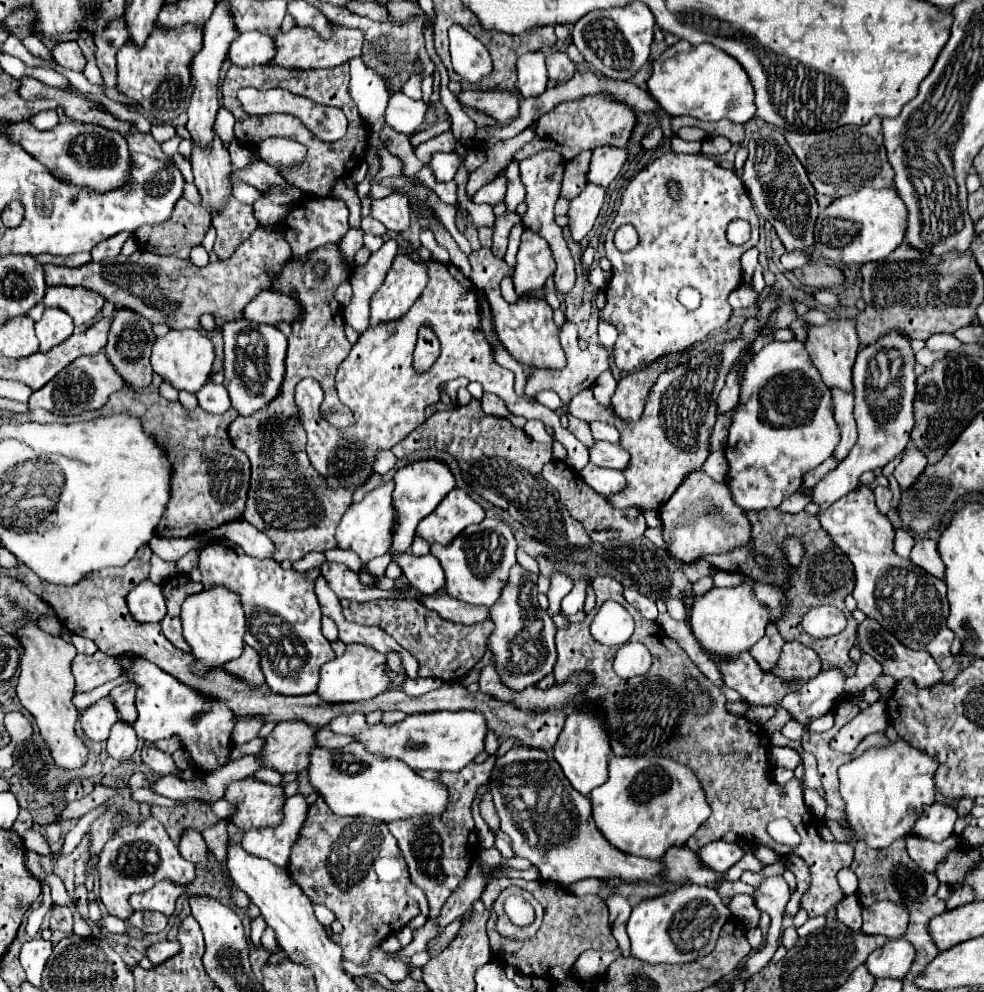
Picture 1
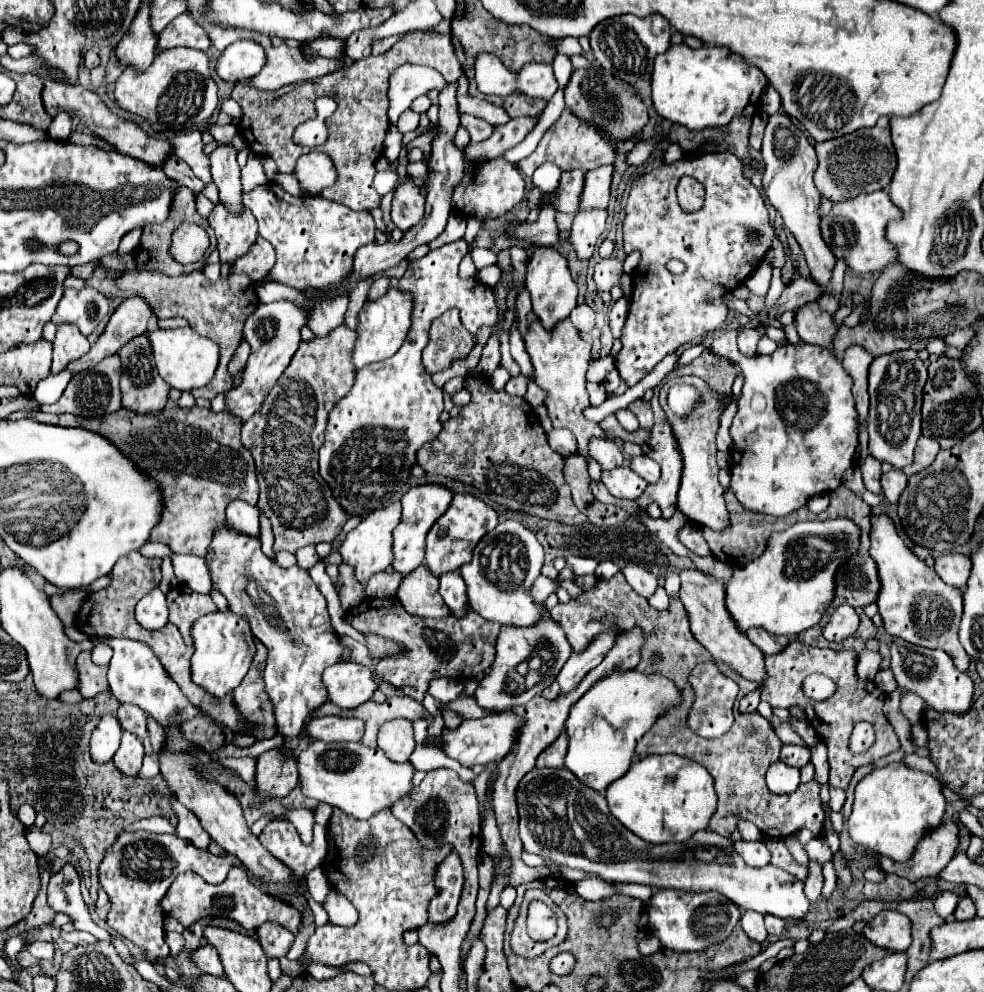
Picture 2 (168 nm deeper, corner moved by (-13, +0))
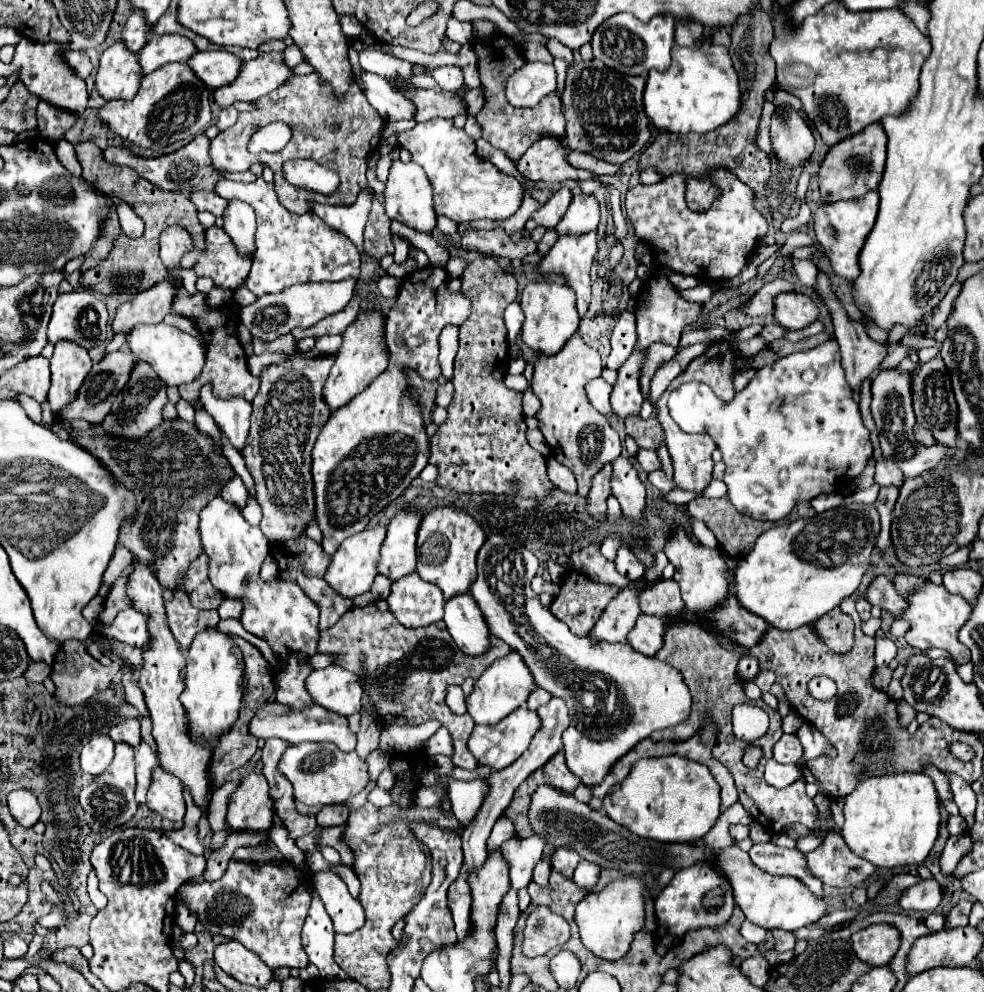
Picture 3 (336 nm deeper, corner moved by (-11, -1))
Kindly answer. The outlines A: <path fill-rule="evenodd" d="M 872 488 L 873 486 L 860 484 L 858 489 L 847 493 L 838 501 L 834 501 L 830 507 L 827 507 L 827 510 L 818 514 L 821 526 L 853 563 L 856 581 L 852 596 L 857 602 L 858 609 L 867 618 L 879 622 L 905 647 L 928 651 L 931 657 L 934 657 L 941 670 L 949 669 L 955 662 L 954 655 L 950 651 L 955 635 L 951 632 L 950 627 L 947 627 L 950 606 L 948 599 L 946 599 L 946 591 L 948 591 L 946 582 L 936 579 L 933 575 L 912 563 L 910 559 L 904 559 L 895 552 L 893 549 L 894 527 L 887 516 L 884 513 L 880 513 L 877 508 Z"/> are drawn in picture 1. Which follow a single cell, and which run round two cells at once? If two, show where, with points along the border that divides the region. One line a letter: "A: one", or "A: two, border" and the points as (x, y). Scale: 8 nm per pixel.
A: one

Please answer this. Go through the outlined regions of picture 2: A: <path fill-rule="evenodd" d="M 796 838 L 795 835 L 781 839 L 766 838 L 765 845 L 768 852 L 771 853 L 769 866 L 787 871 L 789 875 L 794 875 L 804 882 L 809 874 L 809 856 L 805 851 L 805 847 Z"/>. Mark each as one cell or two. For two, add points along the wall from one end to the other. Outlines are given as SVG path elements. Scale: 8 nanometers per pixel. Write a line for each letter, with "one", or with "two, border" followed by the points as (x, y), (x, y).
A: two, border (783, 838), (783, 842), (791, 856), (800, 865), (807, 866)

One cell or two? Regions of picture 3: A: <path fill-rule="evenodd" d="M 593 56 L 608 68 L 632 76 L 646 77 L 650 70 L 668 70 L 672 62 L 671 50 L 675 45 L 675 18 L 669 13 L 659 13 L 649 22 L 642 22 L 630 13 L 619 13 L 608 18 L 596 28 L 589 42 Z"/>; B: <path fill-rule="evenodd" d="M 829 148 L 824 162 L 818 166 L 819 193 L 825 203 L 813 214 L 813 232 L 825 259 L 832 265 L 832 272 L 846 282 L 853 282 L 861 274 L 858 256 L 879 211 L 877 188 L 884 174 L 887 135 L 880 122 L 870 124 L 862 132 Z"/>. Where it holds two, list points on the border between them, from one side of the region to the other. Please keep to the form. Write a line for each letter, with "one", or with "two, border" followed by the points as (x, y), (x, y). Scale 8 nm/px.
A: one
B: two, border (876, 190), (871, 189), (859, 197), (838, 199), (825, 203)

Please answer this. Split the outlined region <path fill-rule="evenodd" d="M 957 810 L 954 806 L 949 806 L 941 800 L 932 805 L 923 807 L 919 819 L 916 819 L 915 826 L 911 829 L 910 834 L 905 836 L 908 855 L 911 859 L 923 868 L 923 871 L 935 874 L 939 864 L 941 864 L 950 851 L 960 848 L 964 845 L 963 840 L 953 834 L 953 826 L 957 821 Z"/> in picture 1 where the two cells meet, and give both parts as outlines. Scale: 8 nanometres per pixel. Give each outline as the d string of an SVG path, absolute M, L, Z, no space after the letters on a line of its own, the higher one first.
M937 800L932 805L923 807L910 834L920 839L931 840L932 843L941 843L953 834L957 815L954 806Z
M907 834L904 838L911 859L923 868L923 871L933 874L935 874L939 864L950 854L950 851L964 845L963 840L955 834L951 834L951 837L944 839L941 843L932 843L931 840L920 839L911 834Z

